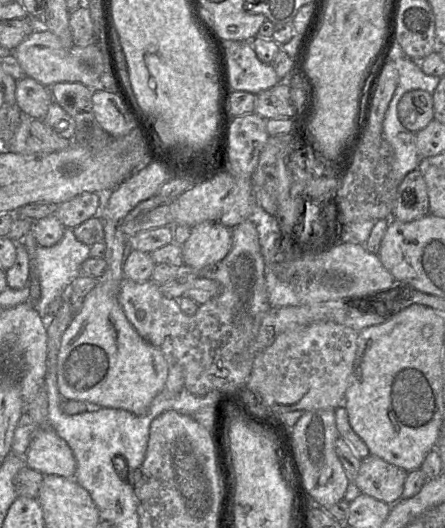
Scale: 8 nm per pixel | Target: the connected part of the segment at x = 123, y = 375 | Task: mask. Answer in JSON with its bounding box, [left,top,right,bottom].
[57,220,169,416]

